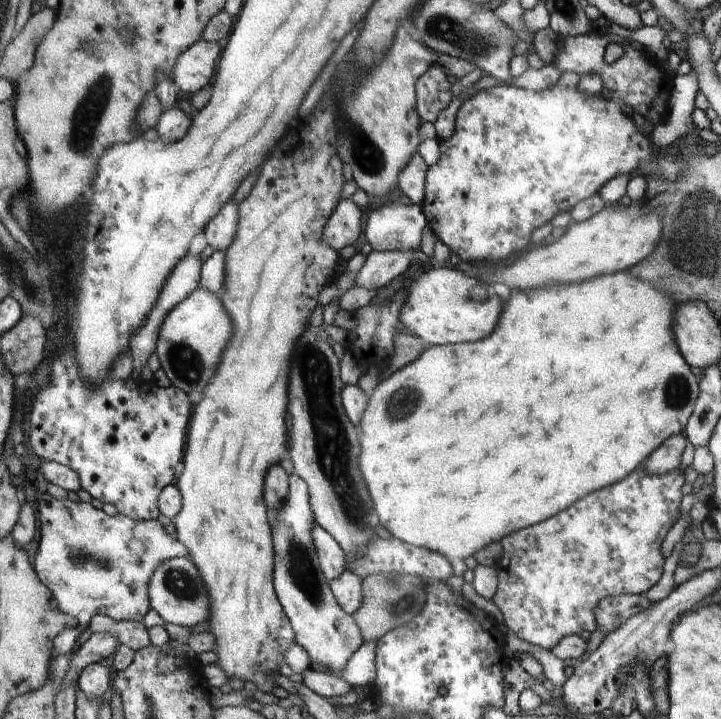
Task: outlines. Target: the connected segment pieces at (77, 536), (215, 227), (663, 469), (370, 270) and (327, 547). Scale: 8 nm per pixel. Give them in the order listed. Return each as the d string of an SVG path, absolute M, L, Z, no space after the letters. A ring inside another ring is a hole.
M44 494L40 496L40 515L42 522L42 538L39 547L39 554L36 558L35 567L37 568L38 575L41 576L42 582L46 584L54 592L54 595L57 596L58 603L61 604L61 608L67 613L70 614L73 618L78 618L80 622L79 628L75 628L74 630L67 630L60 637L56 638L56 652L60 655L75 653L78 646L78 638L84 634L85 630L90 629L94 618L98 617L98 614L109 615L110 618L116 621L143 621L146 618L146 614L153 609L153 603L151 602L150 597L150 584L153 581L154 574L158 571L158 568L165 562L170 559L174 559L177 557L189 557L189 551L187 547L179 540L179 538L174 535L170 536L168 532L166 532L166 528L164 524L157 519L151 520L138 520L131 518L130 516L125 516L124 514L118 514L116 517L108 516L106 514L106 510L102 510L94 506L93 503L86 502L74 502L74 500L58 500L58 498L54 498L54 496L50 496L50 494ZM139 538L140 540L140 552L136 554L136 550L132 550L132 544L134 544L134 540Z
M231 199L222 206L220 213L205 227L208 245L215 251L228 249L236 237L239 224L239 204Z
M676 434L670 437L645 462L647 473L662 475L681 466L682 455L688 444L685 434Z
M372 251L355 278L355 286L380 288L412 269L417 260L412 251Z
M317 523L314 528L314 540L320 558L321 570L324 572L325 580L329 584L345 572L346 554L336 543L336 540L331 538L331 535Z

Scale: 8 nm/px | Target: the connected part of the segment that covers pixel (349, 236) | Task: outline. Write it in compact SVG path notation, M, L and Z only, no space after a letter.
M347 199L338 204L337 211L330 216L328 225L325 226L325 244L330 249L340 253L345 247L354 245L362 232L361 209L356 204Z

